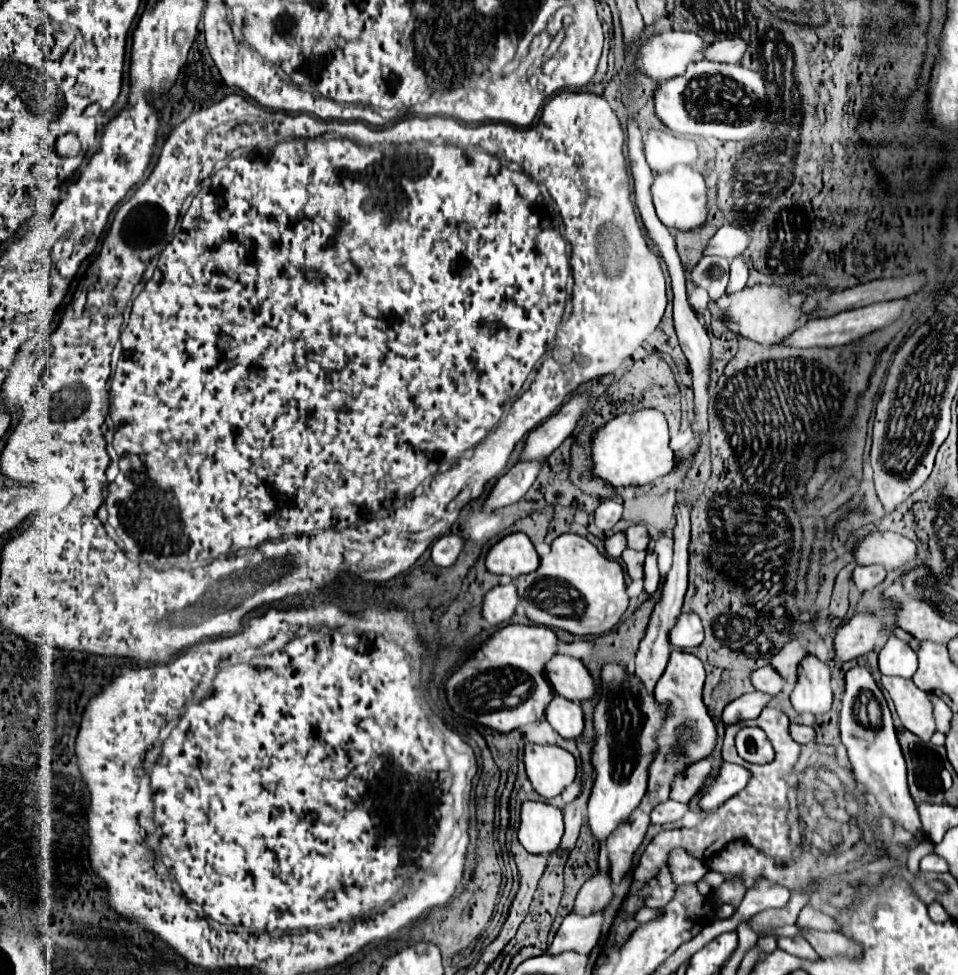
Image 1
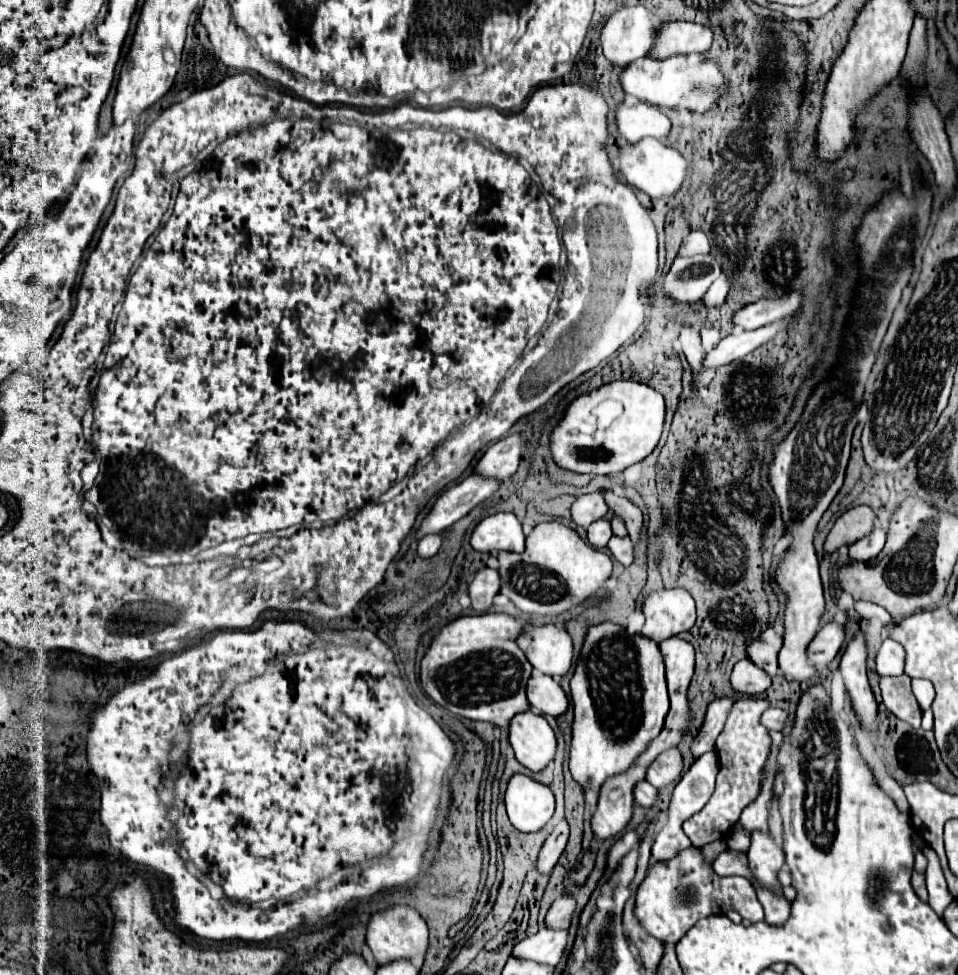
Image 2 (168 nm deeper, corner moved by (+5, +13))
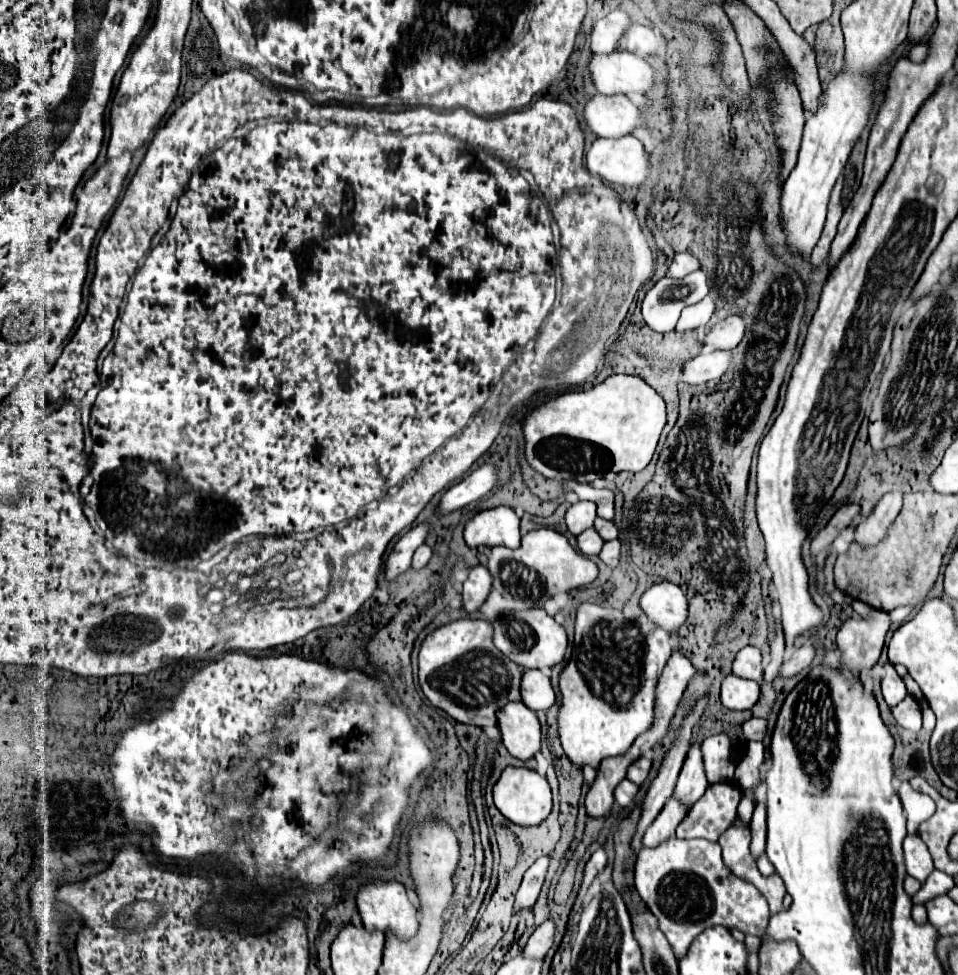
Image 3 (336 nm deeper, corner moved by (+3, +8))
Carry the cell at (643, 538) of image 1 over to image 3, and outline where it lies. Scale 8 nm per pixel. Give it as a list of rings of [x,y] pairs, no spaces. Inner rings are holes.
[[[596,519],[596,523],[594,523],[594,527],[598,529],[598,533],[600,533],[600,537],[604,539],[604,541],[612,541],[612,539],[616,539],[618,537],[618,527],[612,523],[612,521],[606,521],[606,519]]]

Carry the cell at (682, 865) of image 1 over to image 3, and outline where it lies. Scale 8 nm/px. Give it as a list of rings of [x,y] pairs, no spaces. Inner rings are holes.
[[[670,799],[664,809],[660,811],[660,815],[656,817],[656,821],[648,827],[648,831],[644,833],[644,845],[646,847],[658,847],[660,843],[664,843],[664,839],[674,837],[676,827],[684,821],[684,815],[690,811],[692,807],[688,803],[680,803],[678,799]]]

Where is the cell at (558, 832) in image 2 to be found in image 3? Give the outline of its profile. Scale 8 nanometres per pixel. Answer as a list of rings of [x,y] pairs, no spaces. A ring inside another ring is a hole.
[[[544,855],[540,859],[536,859],[536,863],[526,871],[522,885],[516,893],[514,911],[520,907],[532,907],[536,903],[542,883],[544,883],[544,877],[546,877],[546,871],[548,871],[548,865],[550,865],[550,855]]]

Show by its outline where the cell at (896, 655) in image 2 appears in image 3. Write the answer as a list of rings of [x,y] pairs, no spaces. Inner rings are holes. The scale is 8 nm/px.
[[[886,661],[884,665],[886,665],[886,675],[884,675],[884,679],[882,679],[882,695],[884,695],[886,703],[888,703],[890,707],[894,707],[894,705],[898,705],[898,703],[906,697],[906,685],[904,685],[904,681],[898,677],[898,673],[896,673],[896,669],[892,667],[890,661]]]

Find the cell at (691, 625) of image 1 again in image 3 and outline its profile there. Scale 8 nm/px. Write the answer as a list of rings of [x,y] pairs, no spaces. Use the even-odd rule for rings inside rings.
[[[670,581],[652,585],[640,599],[640,607],[648,621],[670,635],[678,633],[688,619],[688,599],[682,589]]]

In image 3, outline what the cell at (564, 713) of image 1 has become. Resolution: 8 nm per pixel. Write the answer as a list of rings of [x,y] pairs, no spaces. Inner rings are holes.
[[[530,669],[522,677],[520,685],[522,703],[526,703],[532,711],[548,711],[556,703],[556,693],[552,689],[550,677],[538,669]]]

